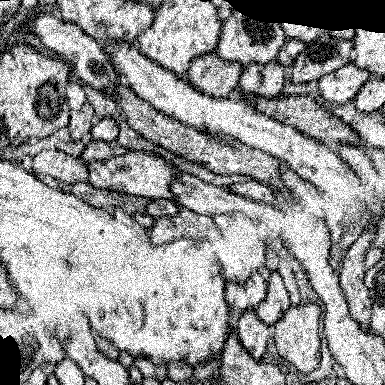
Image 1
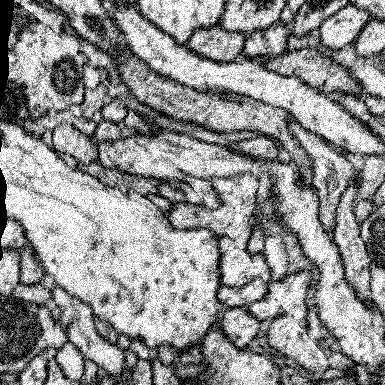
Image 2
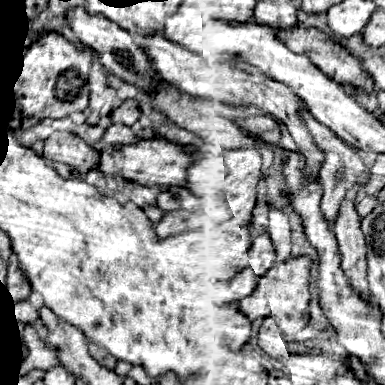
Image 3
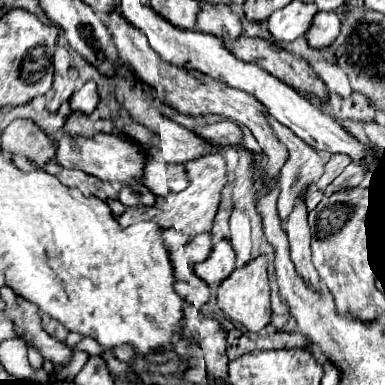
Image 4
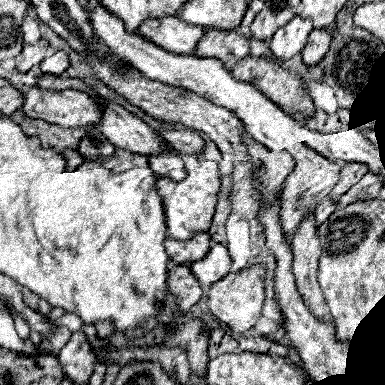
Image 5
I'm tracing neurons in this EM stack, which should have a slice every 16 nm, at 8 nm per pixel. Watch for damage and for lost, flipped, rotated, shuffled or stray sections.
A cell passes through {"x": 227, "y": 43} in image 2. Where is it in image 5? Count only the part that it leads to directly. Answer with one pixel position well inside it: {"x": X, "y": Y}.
{"x": 169, "y": 35}

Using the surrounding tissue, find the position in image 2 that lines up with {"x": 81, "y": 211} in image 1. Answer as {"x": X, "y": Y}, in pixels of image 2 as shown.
{"x": 98, "y": 191}

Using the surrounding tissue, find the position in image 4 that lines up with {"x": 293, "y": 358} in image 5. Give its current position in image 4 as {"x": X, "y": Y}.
{"x": 308, "y": 346}

